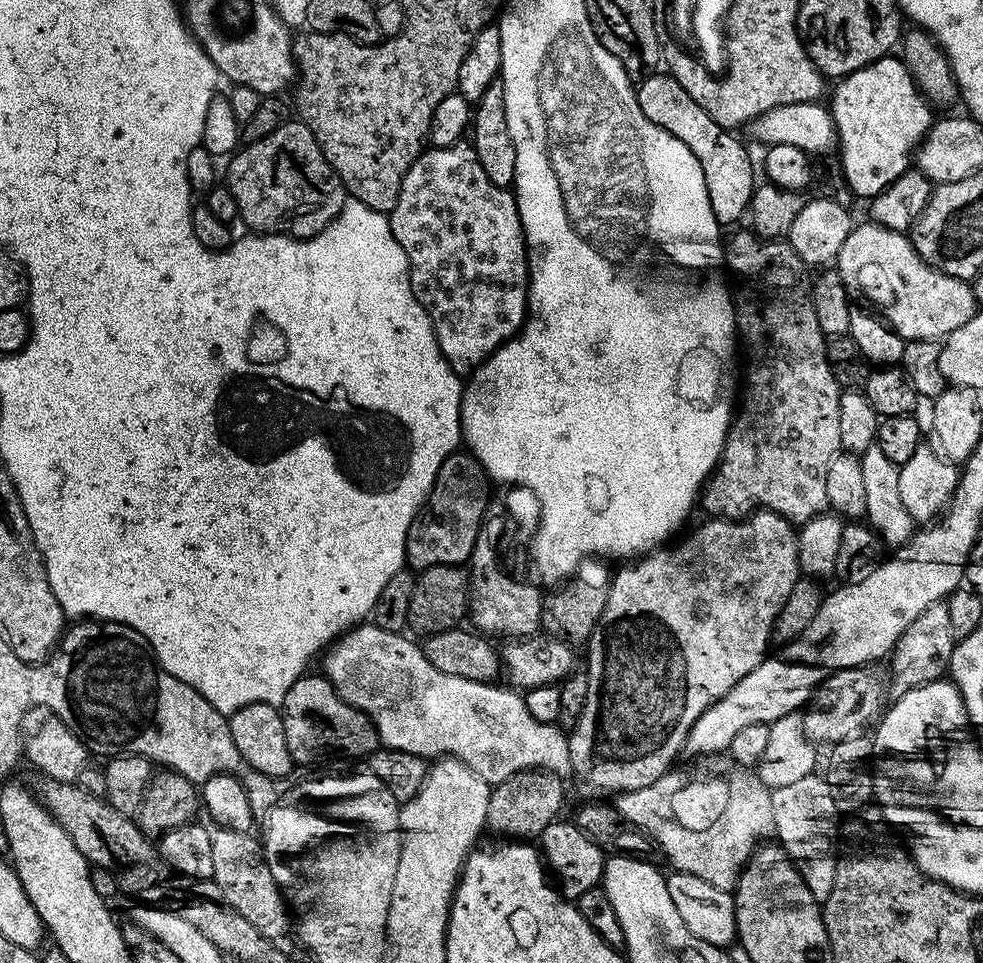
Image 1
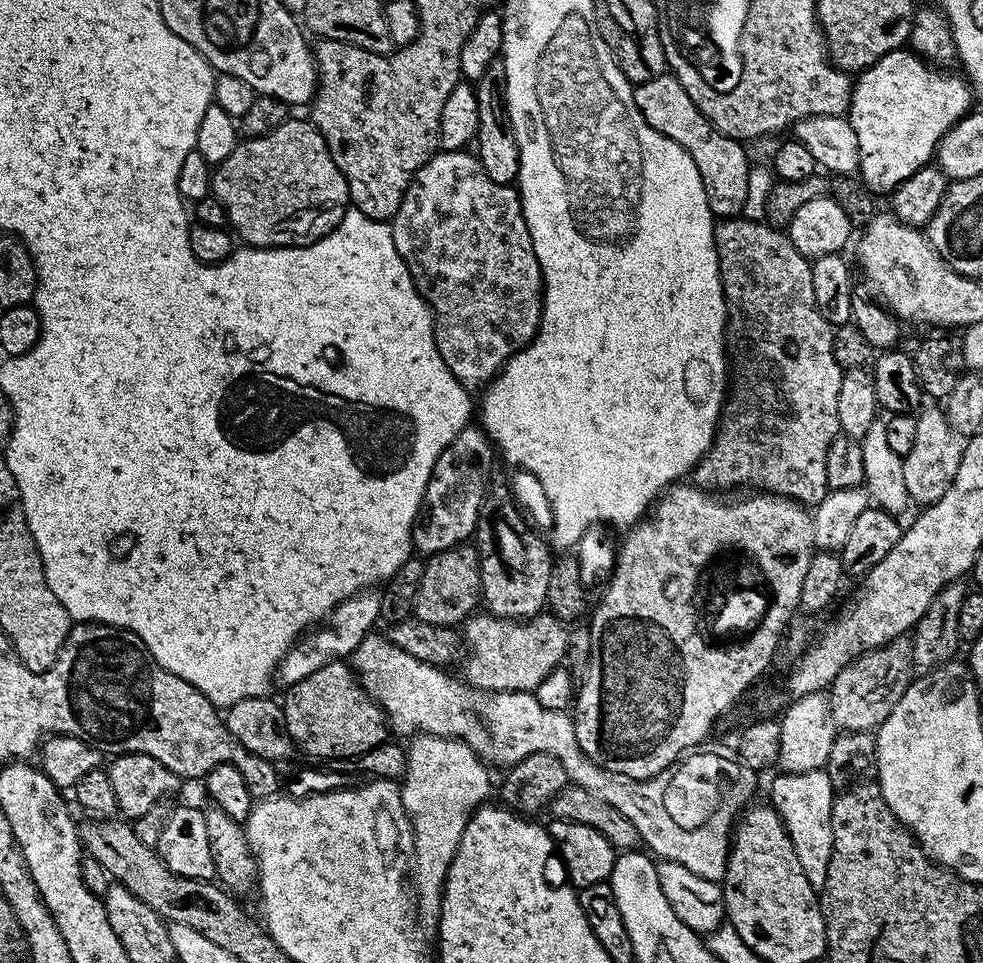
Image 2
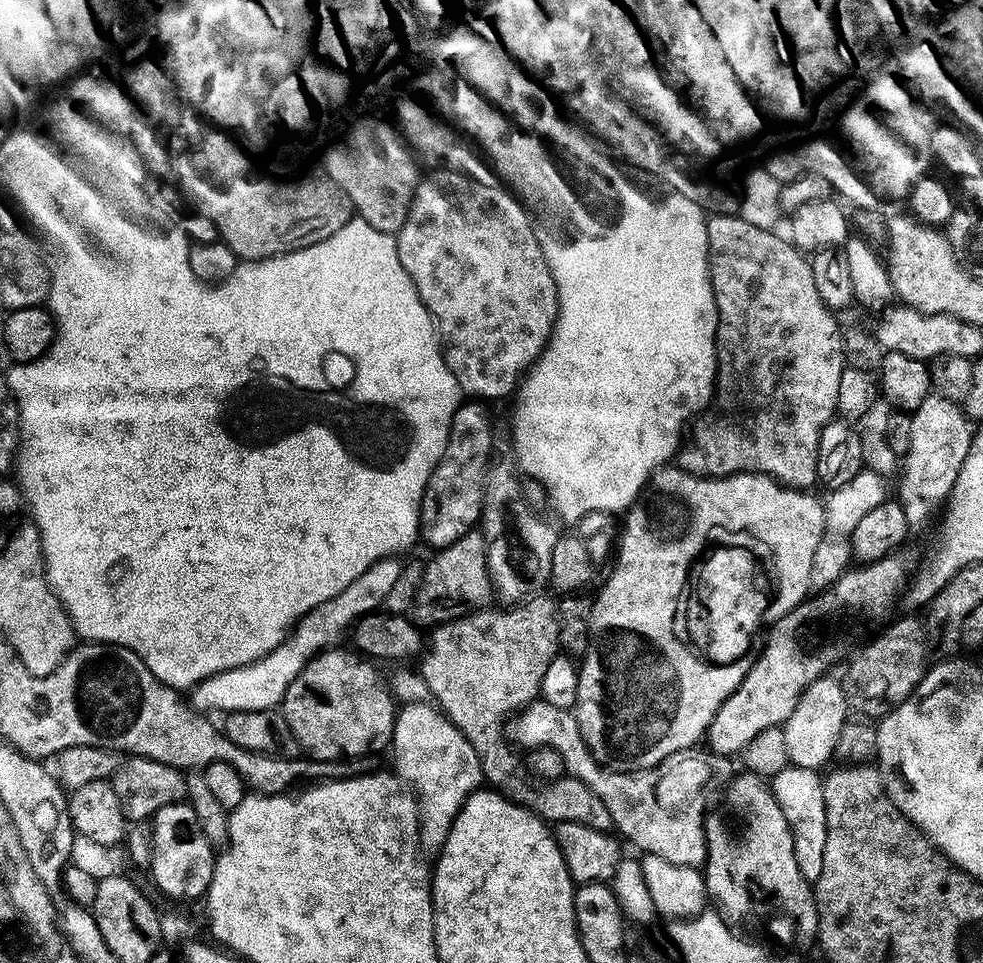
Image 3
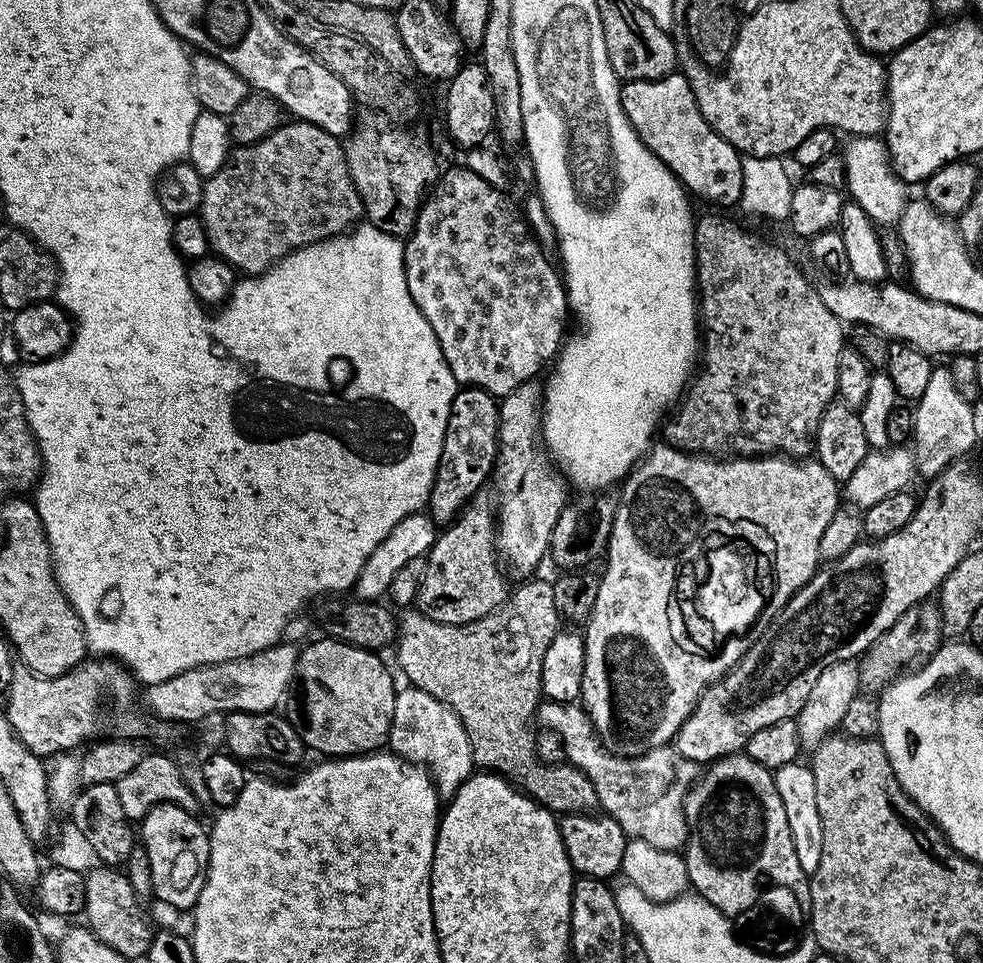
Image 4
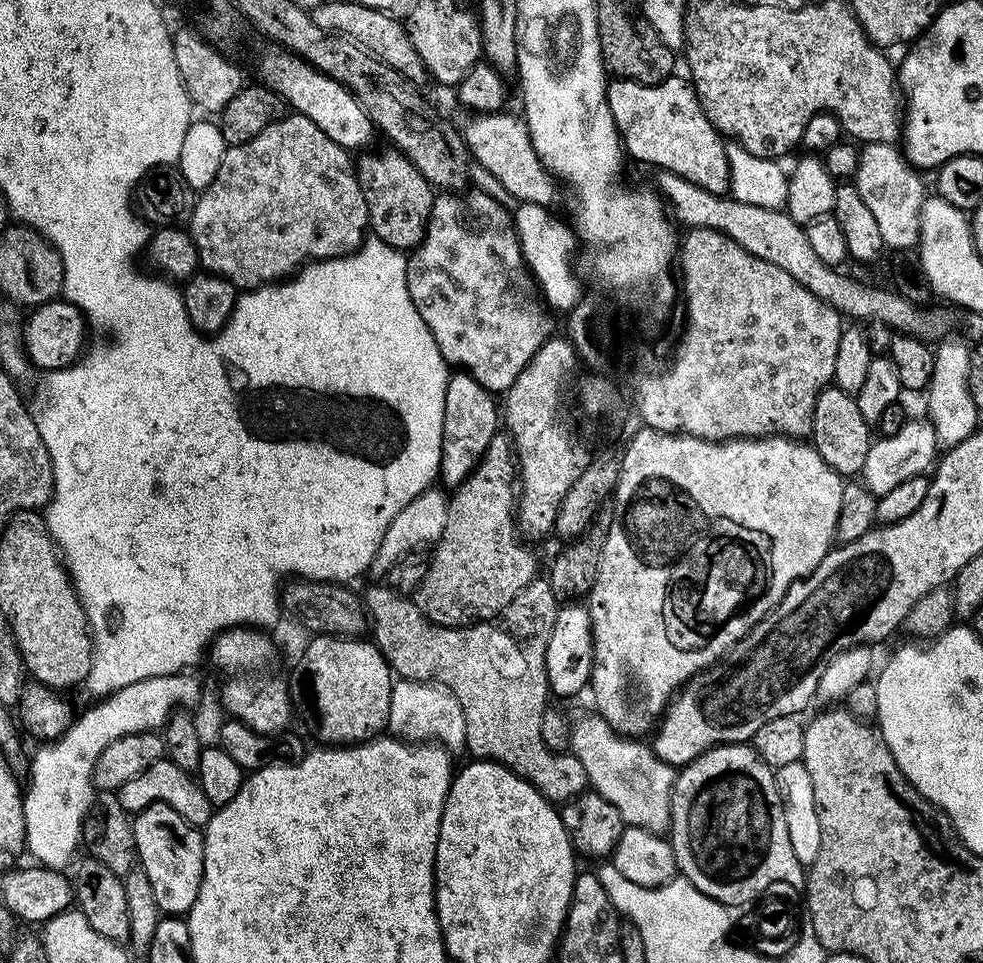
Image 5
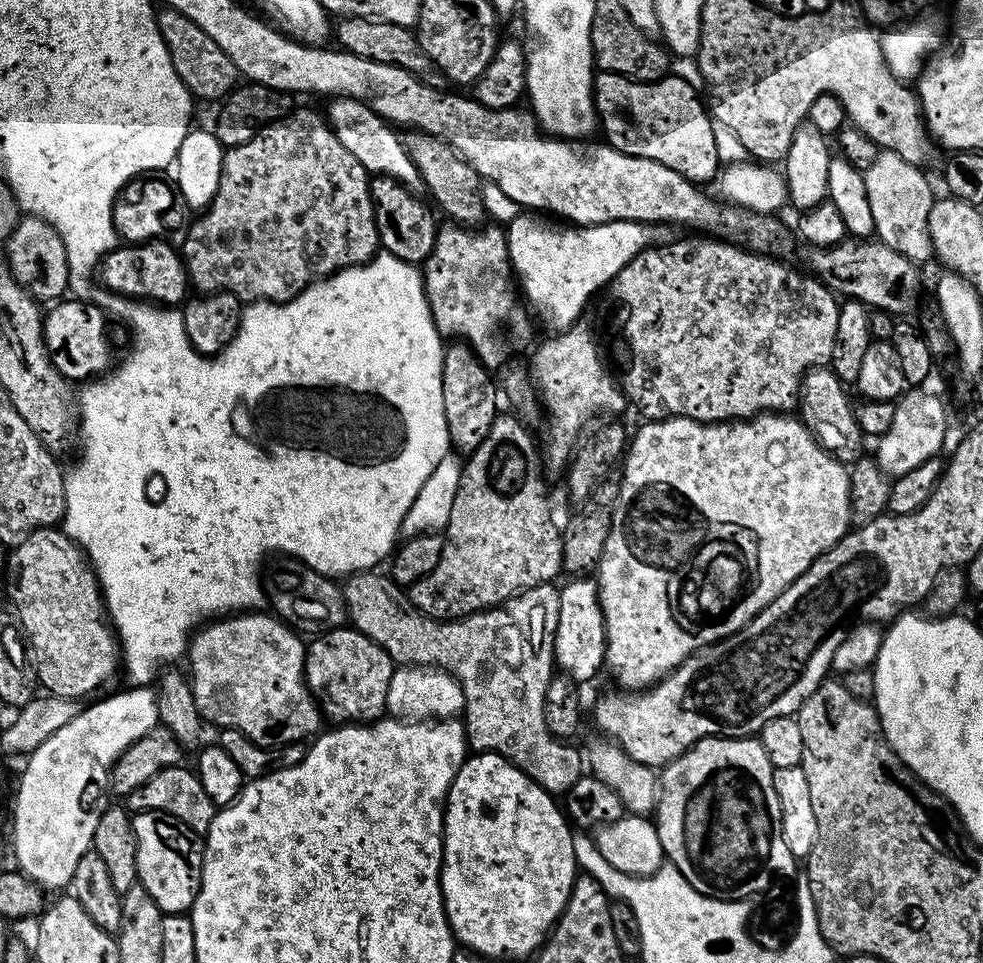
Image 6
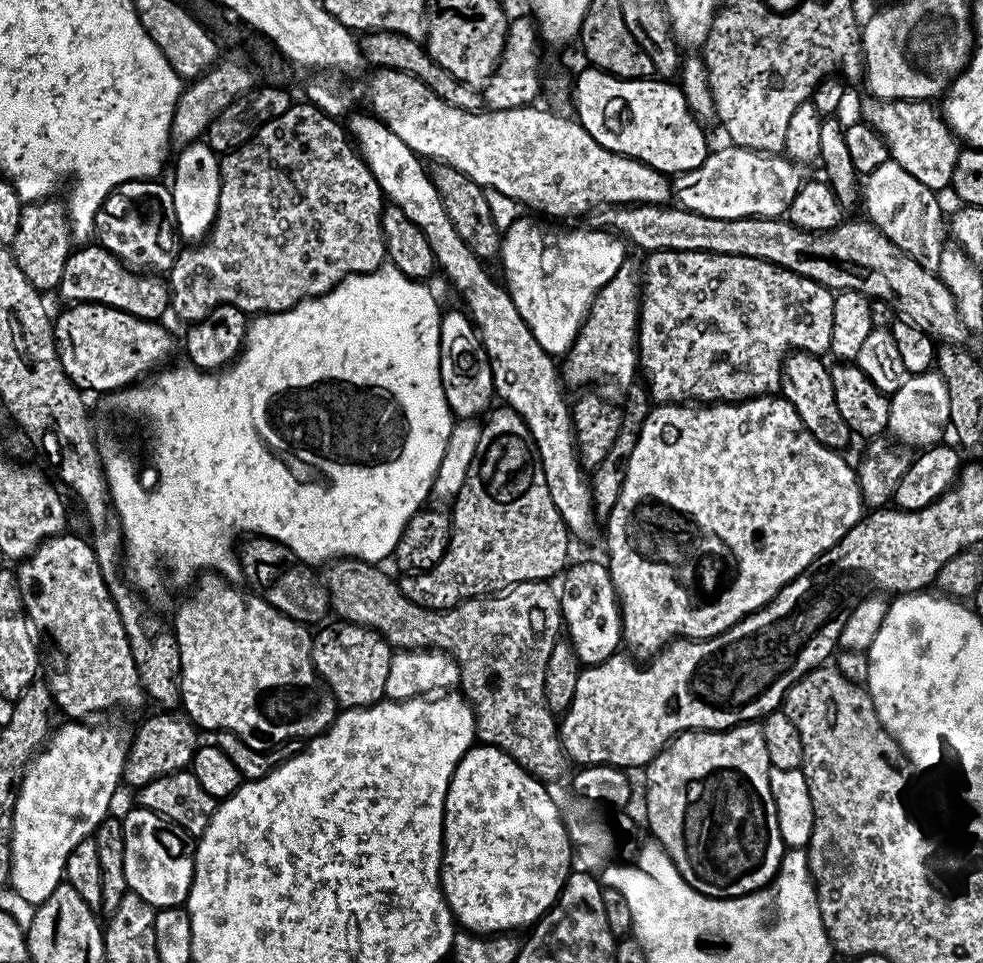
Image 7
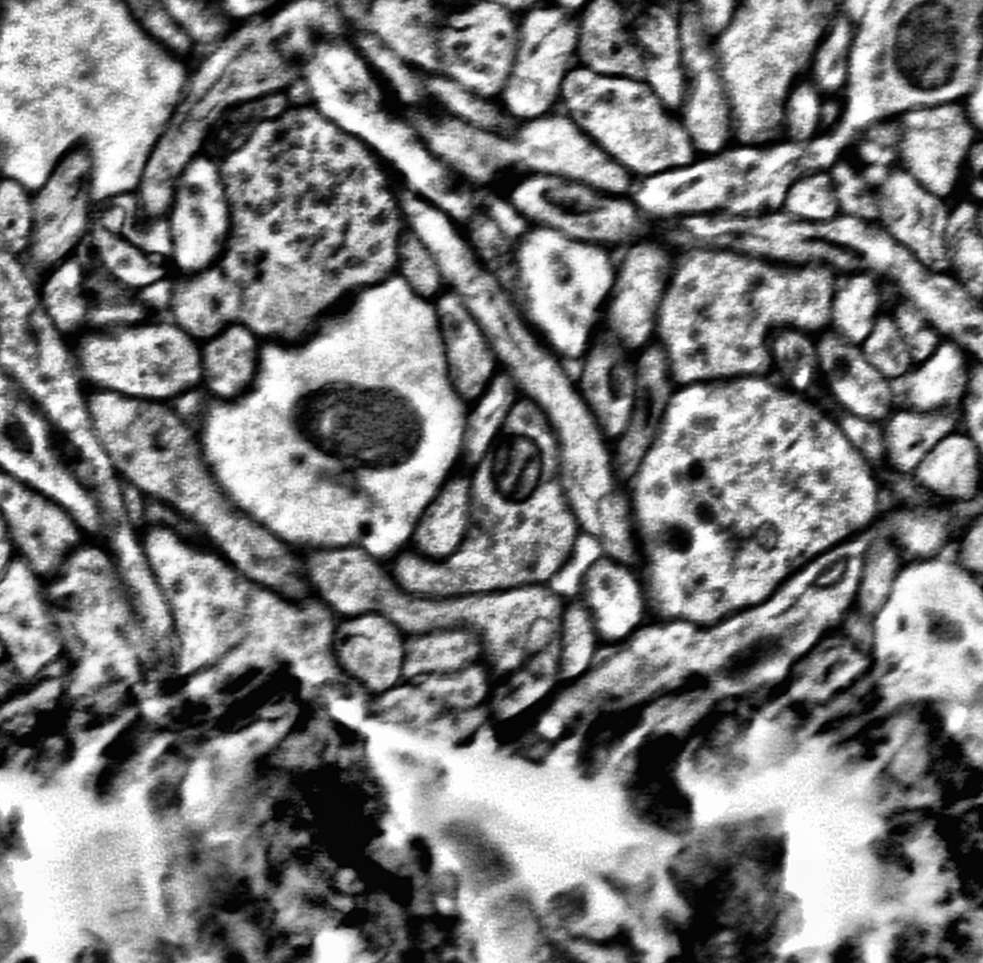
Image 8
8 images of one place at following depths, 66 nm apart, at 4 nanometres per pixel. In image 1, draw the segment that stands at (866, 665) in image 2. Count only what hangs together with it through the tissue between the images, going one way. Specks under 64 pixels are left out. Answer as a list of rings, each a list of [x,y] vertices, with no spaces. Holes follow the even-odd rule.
[[[880,666],[843,668],[833,676],[826,677],[803,713],[808,739],[820,746],[835,746],[844,740],[859,737],[863,728],[871,729],[881,719],[886,708],[884,692],[886,696],[886,676],[884,680],[884,672]]]

